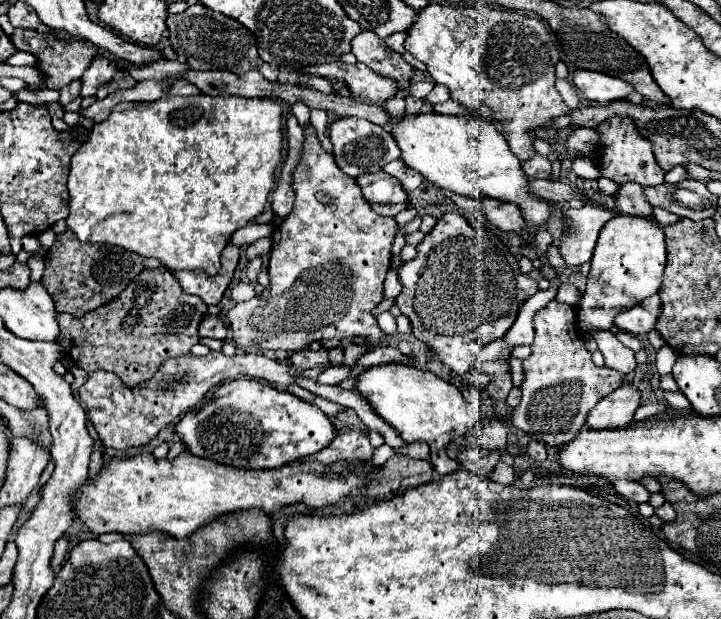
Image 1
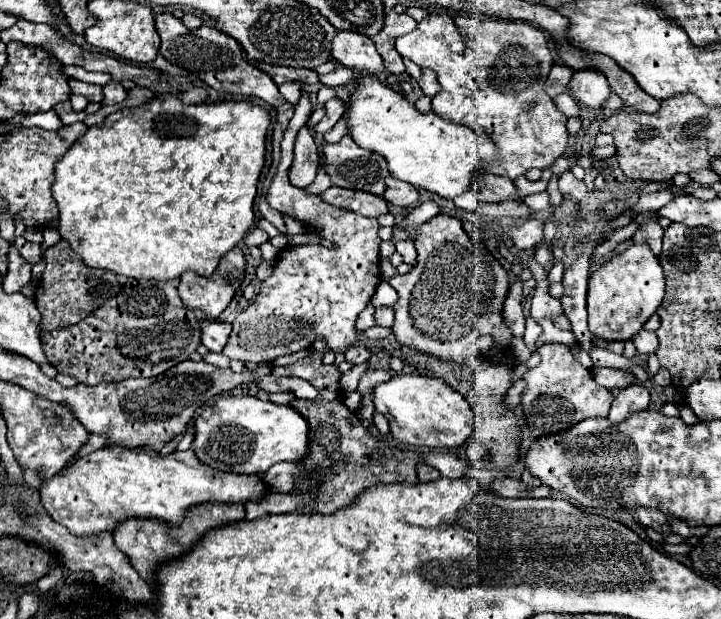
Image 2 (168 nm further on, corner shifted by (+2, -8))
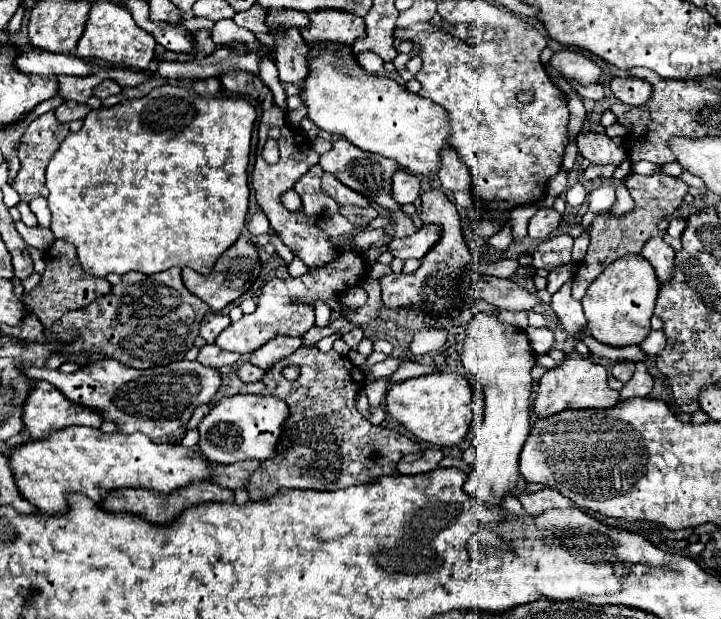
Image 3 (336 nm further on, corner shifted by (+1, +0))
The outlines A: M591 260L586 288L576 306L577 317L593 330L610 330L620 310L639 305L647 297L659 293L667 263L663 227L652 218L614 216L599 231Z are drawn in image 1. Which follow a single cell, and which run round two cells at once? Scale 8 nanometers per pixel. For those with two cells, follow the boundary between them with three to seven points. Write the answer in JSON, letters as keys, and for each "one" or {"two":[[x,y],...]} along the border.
{"A":"one"}

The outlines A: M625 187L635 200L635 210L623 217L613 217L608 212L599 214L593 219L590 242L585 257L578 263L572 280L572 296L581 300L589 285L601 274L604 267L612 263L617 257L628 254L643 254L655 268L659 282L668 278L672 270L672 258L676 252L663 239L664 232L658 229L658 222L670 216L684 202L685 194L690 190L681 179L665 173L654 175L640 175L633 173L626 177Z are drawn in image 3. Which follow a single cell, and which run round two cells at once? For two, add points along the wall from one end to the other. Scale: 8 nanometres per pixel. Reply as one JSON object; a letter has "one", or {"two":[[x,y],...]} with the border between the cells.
{"A":{"two":[[662,238],[658,236],[650,237],[642,245],[641,253]]}}

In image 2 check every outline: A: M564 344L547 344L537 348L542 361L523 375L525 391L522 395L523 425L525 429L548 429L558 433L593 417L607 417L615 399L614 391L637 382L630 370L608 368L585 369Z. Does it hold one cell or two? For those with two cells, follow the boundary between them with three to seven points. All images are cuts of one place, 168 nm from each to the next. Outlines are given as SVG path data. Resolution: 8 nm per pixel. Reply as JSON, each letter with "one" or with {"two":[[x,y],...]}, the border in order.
{"A":{"two":[[591,370],[592,377],[600,385],[613,391]]}}

